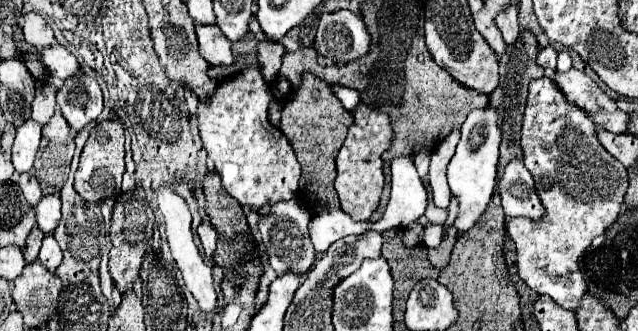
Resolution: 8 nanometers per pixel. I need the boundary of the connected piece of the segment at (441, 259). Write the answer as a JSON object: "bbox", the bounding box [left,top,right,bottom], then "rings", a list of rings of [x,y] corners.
{"bbox":[427,226,457,270],"rings":[[[451,226],[451,228],[447,228],[445,238],[443,238],[443,242],[437,248],[427,248],[427,258],[435,268],[442,270],[449,264],[451,248],[453,248],[453,244],[457,240],[455,234],[457,234],[457,230]]]}

